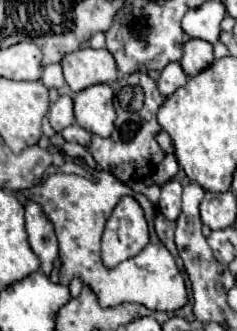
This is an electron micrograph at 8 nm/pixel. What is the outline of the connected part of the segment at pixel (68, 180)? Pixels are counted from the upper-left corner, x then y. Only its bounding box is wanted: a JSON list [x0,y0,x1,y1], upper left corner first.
[25,168,187,312]

